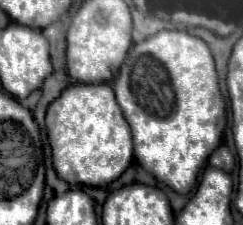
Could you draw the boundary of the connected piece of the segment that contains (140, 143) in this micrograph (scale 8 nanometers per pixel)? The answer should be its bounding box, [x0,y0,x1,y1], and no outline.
[114,31,226,193]

